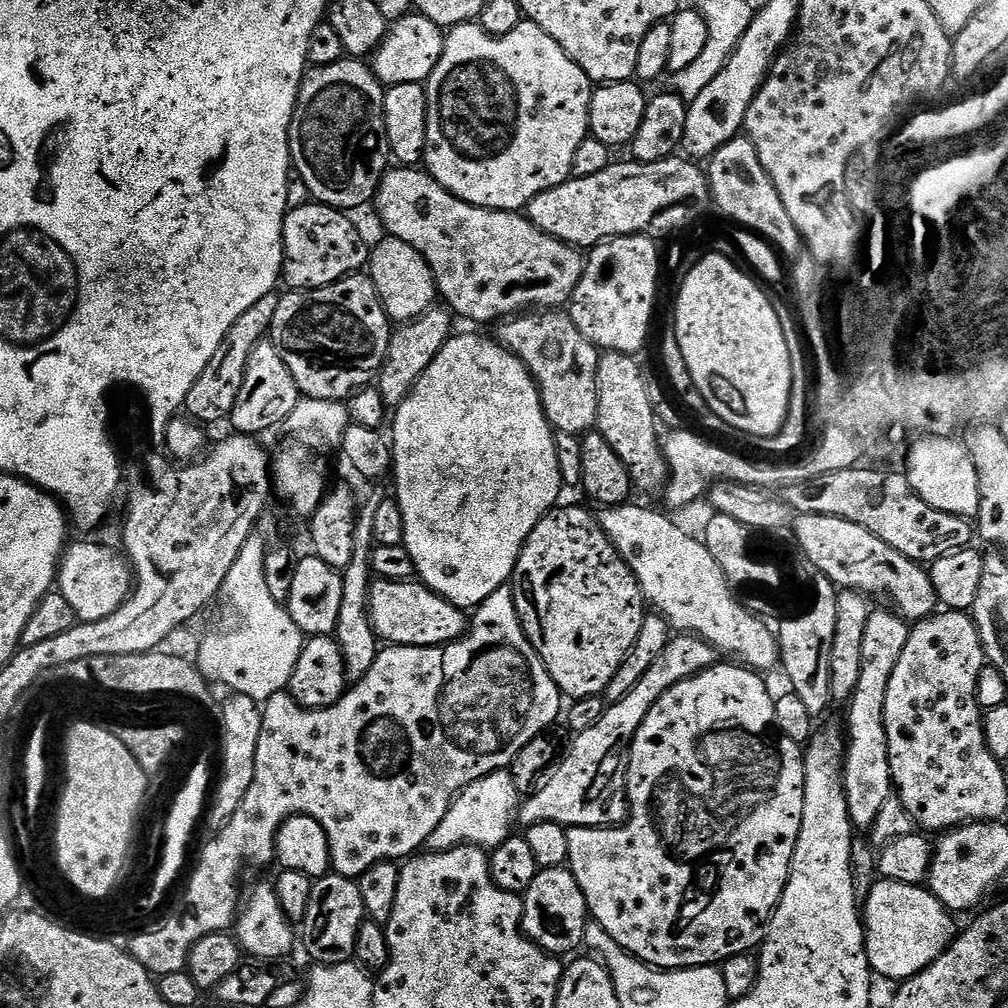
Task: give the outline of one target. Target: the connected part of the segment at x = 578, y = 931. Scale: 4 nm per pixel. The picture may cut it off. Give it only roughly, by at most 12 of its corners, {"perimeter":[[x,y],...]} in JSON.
{"perimeter":[[541,868],[522,894],[525,936],[553,956],[590,923],[571,868]]}

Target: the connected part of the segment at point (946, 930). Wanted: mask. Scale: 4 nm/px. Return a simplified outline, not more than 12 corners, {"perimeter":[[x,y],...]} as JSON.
{"perimeter":[[883,878],[862,906],[877,977],[909,980],[950,947],[953,913]]}

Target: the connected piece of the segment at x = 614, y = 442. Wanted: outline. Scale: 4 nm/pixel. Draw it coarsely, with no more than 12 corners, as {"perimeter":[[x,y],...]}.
{"perimeter":[[635,355],[598,362],[595,431],[633,489],[666,480],[658,419]]}

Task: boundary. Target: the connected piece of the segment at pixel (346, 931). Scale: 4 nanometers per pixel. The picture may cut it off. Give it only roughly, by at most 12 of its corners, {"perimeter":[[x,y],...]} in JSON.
{"perimeter":[[315,881],[302,944],[317,965],[355,957],[366,913],[359,883]]}

